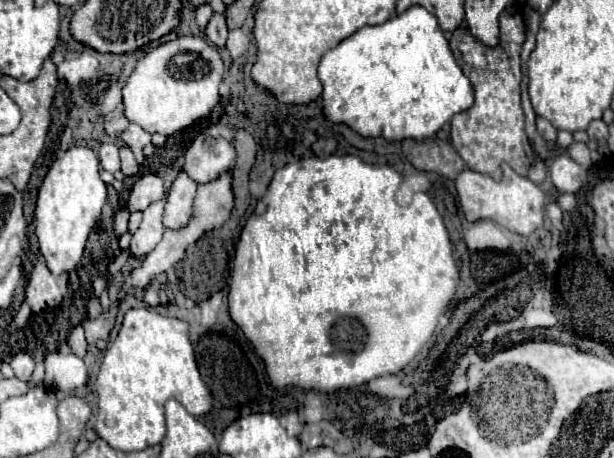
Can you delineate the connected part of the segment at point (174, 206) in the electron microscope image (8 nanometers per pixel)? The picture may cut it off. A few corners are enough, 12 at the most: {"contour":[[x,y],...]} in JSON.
{"contour":[[181,171],[167,193],[165,227],[183,227],[197,183]]}

